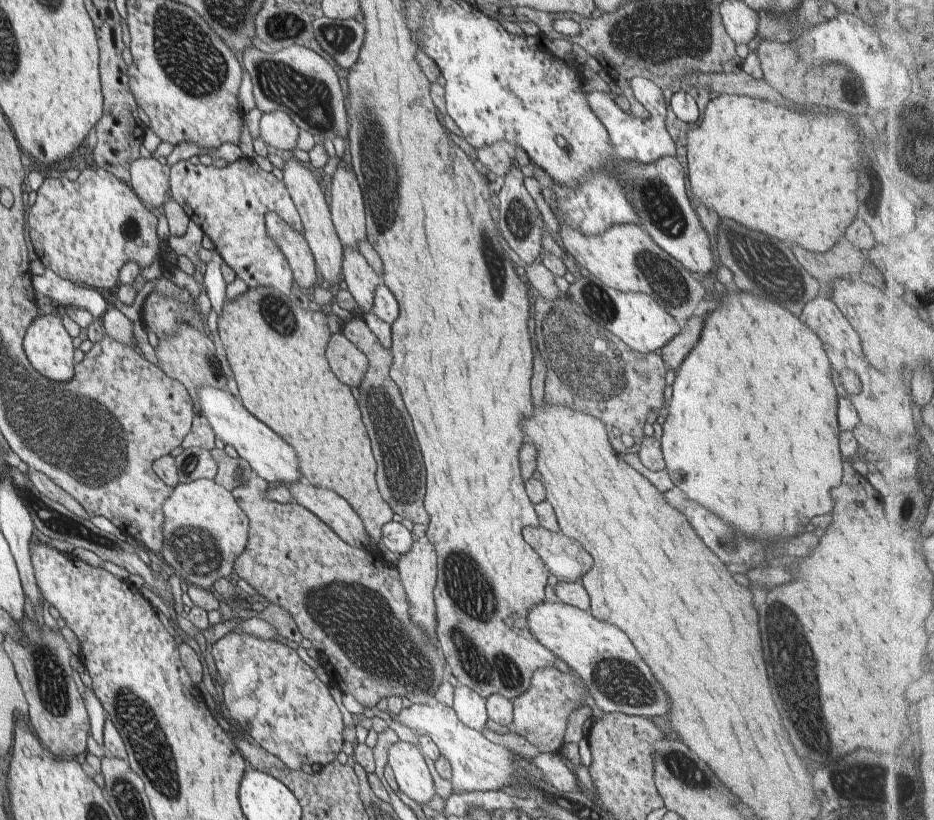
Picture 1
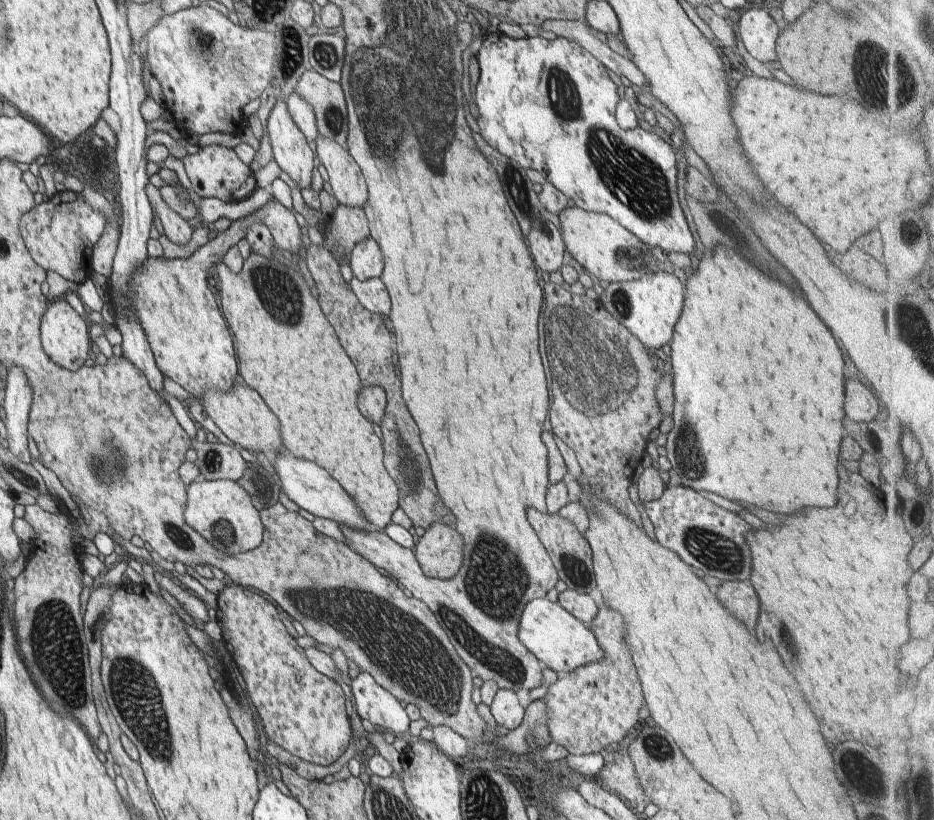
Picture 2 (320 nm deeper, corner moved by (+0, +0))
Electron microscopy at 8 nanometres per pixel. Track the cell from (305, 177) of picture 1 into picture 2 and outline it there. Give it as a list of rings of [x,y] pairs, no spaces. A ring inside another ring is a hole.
[[[279,94],[266,124],[269,142],[272,146],[273,159],[283,171],[284,178],[290,183],[296,184],[301,190],[310,189],[312,170],[314,170],[314,152],[308,145],[309,140],[293,121],[284,95]]]

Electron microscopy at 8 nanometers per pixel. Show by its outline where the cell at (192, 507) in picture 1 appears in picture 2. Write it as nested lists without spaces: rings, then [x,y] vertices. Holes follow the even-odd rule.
[[[204,478],[191,482],[187,487],[187,505],[184,511],[186,522],[197,530],[212,546],[227,555],[245,553],[259,547],[263,541],[263,522],[259,510],[254,506],[252,497],[238,481],[218,479],[209,481]]]

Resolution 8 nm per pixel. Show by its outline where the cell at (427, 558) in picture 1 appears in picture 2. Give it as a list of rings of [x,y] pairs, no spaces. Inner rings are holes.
[[[432,523],[419,538],[415,556],[427,577],[451,579],[461,569],[464,543],[455,525]]]

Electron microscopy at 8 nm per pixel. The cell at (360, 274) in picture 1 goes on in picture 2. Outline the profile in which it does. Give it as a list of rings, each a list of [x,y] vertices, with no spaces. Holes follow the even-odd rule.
[[[371,236],[363,241],[358,241],[352,248],[349,257],[351,258],[349,266],[353,276],[358,280],[368,280],[382,274],[384,256]]]

